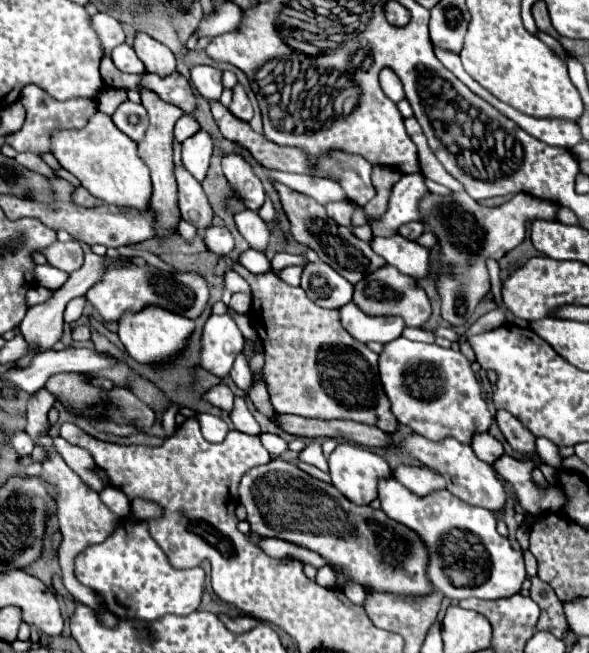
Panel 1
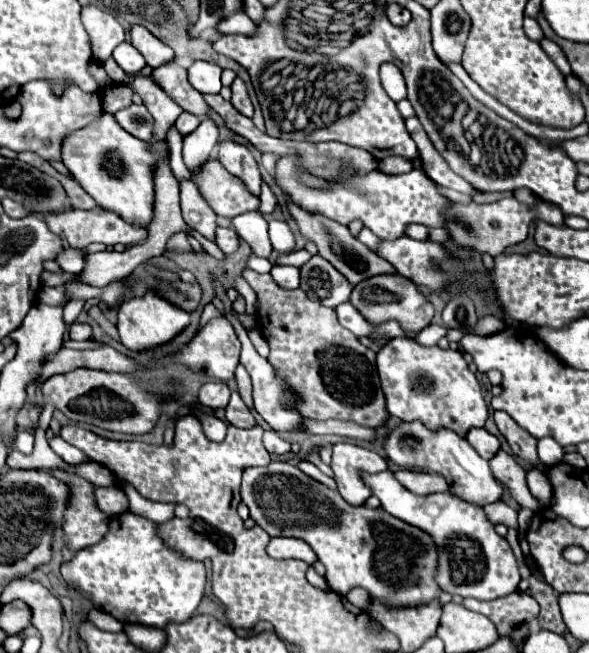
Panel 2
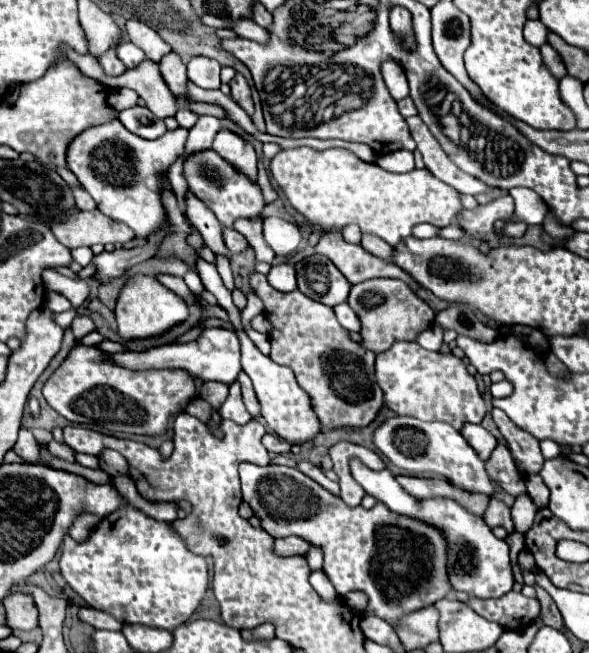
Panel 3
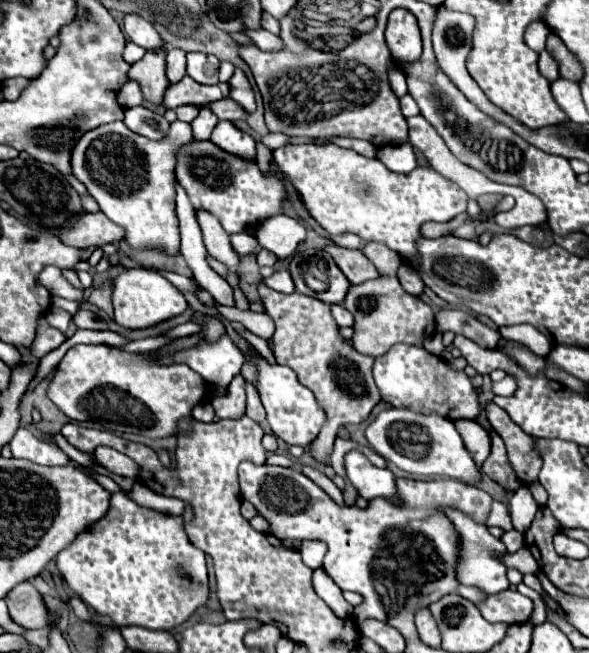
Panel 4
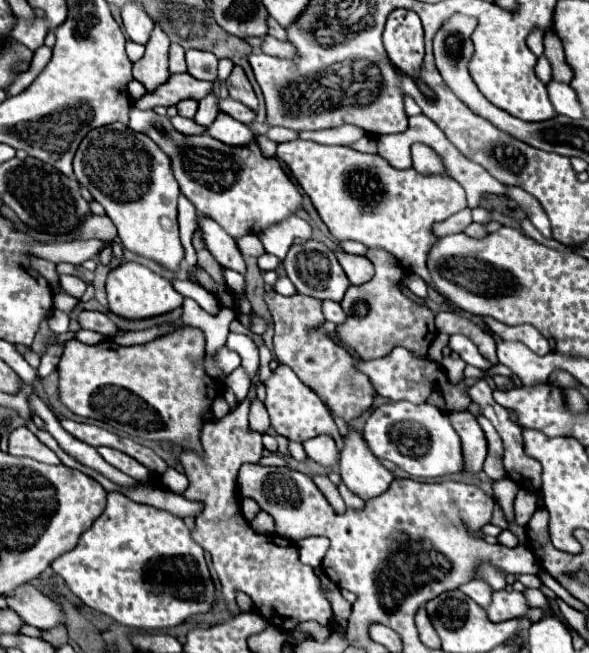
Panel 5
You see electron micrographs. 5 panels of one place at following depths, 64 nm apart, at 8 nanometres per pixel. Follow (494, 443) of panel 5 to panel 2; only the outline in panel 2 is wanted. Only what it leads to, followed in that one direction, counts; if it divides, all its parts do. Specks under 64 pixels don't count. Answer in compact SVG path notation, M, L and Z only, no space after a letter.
M498 452L492 460L490 460L490 468L492 474L496 476L498 482L502 482L504 486L508 486L508 490L512 492L512 496L516 498L516 502L522 508L528 508L532 512L538 512L542 508L542 504L530 494L528 484L526 484L526 470L506 452Z

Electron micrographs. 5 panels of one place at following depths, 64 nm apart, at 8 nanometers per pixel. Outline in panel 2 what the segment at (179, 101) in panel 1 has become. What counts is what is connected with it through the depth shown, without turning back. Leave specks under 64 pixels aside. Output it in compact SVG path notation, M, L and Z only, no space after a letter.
M168 62L160 68L156 68L150 76L186 112L190 112L198 118L204 118L208 114L210 106L204 102L202 94L190 86L186 70L180 68L176 62Z

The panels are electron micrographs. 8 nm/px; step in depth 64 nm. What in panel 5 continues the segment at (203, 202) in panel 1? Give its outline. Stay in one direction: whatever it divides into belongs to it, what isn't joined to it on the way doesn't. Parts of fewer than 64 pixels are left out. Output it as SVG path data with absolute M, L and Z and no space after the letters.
M200 218L200 230L204 234L206 250L216 258L216 262L220 262L220 266L236 270L240 274L246 272L242 252L238 250L234 238L220 228L220 224L216 224L212 218Z

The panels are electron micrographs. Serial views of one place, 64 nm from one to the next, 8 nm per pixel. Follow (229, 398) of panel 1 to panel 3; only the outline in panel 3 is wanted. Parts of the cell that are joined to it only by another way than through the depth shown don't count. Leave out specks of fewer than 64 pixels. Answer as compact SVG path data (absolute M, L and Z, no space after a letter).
M204 382L200 390L200 398L204 398L214 410L218 410L222 402L228 398L228 386L220 382Z

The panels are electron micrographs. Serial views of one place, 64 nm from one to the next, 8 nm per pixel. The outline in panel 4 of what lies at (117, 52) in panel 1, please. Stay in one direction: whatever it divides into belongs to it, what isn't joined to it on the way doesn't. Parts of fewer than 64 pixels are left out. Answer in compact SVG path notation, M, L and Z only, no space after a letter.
M126 42L124 52L122 52L122 58L124 58L128 64L134 64L134 62L142 60L142 56L144 56L144 54L146 54L146 50L144 50L144 48L136 46L134 42Z

